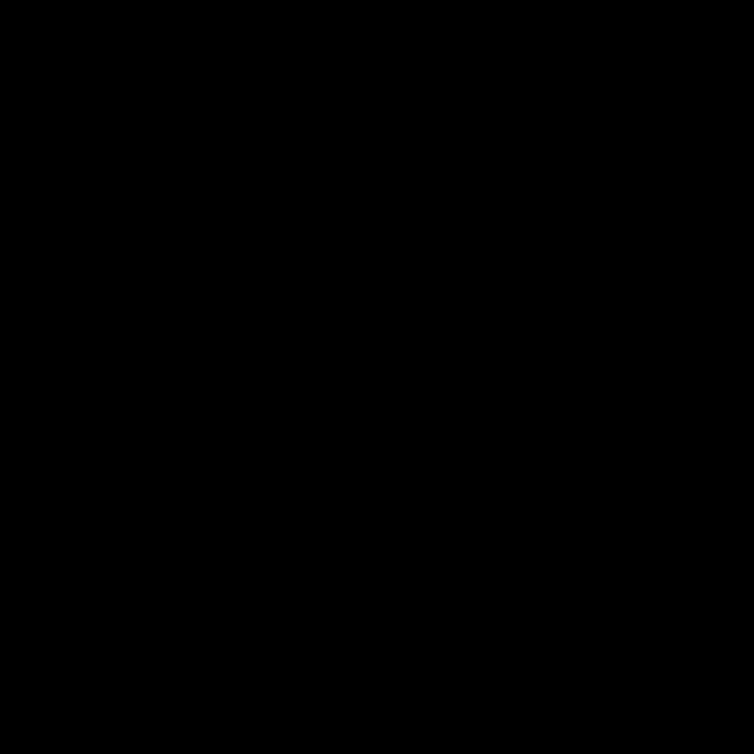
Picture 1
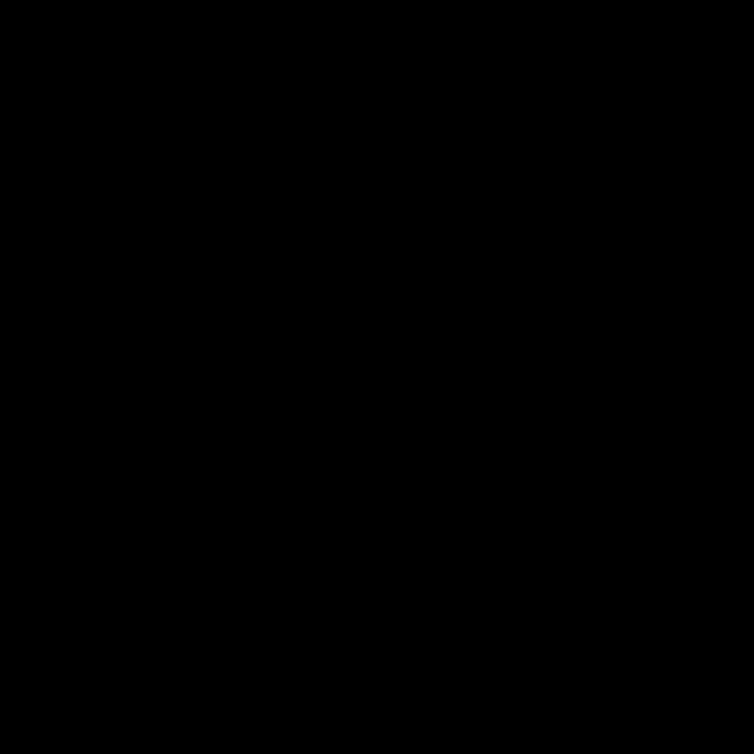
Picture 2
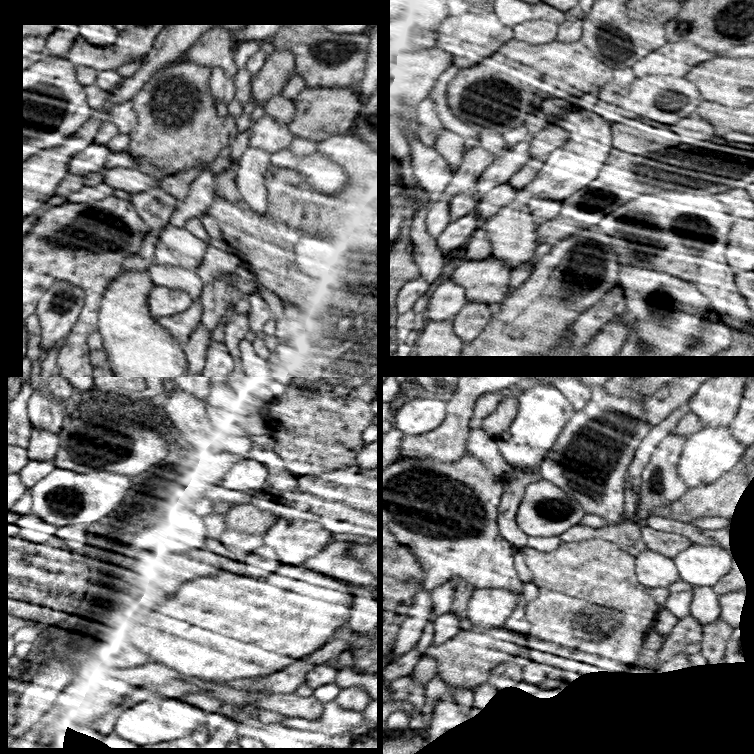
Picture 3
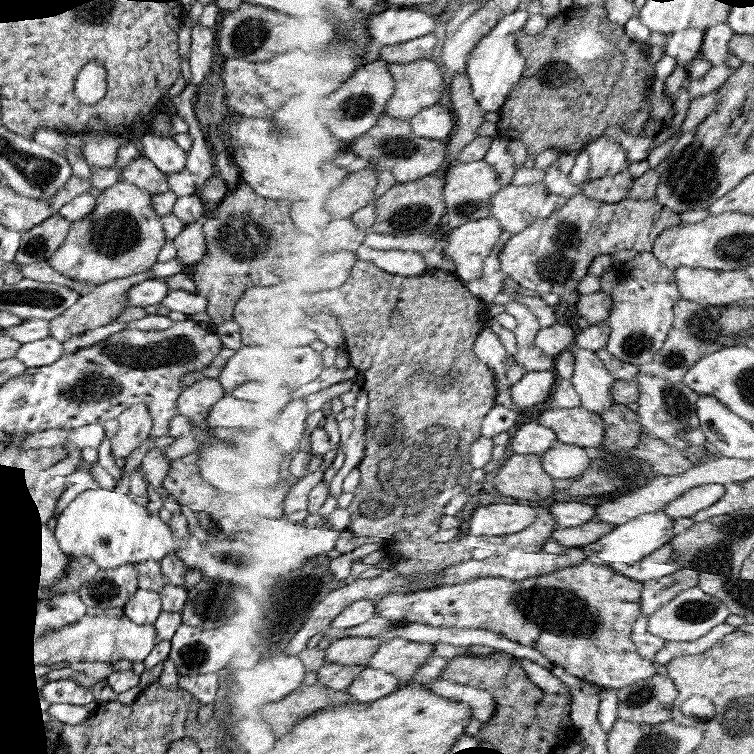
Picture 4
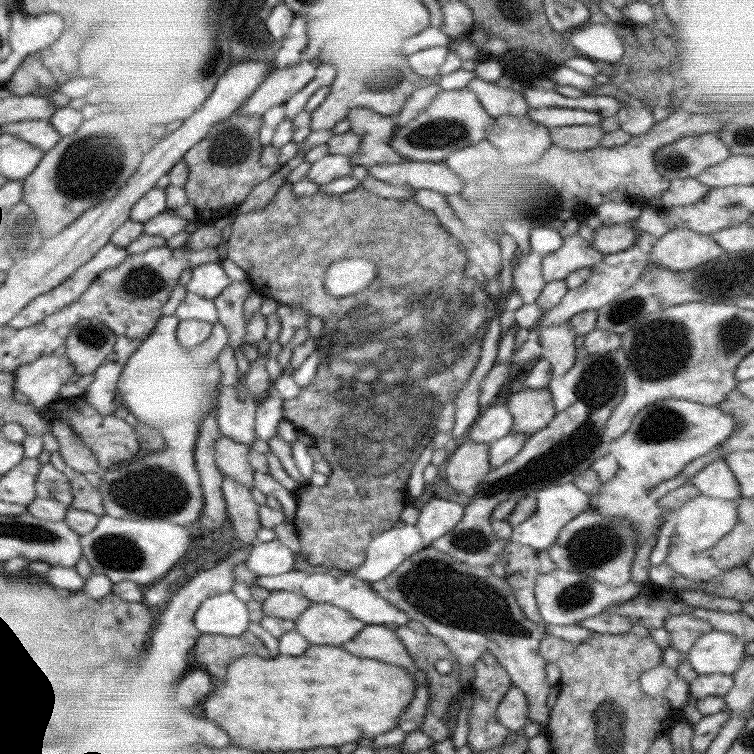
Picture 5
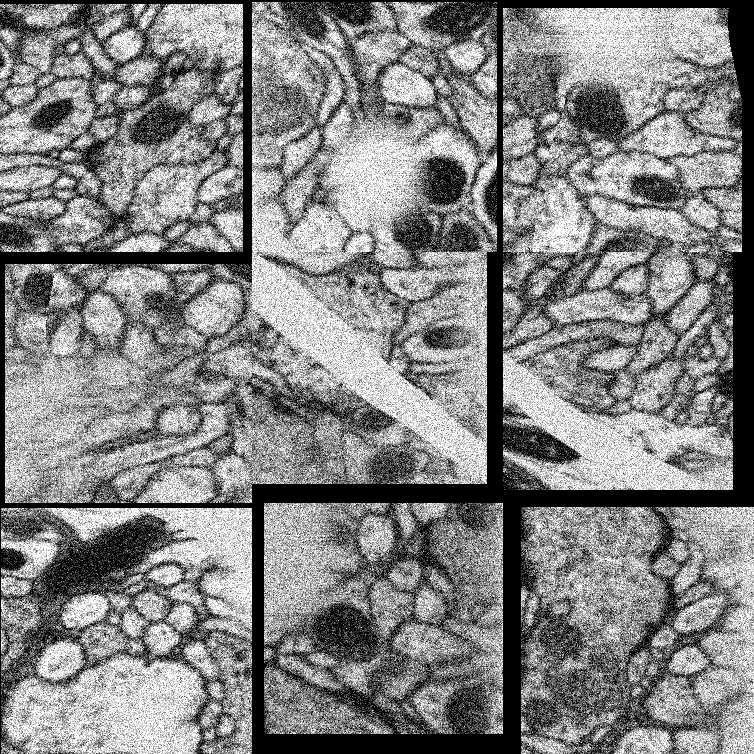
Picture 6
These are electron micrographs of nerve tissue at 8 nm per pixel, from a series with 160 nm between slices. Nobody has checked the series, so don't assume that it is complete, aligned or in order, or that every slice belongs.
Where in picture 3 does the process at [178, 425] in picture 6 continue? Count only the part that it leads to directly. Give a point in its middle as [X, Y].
[720, 401]

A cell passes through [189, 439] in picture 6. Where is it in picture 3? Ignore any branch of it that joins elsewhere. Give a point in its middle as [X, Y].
[591, 464]

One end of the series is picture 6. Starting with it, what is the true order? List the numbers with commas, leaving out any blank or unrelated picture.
6, 4, 3, 5

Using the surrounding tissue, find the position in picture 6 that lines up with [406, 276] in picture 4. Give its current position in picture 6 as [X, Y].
[327, 683]

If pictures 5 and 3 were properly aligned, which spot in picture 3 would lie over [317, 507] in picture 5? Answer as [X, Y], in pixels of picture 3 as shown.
[292, 417]

